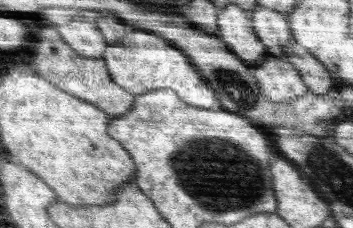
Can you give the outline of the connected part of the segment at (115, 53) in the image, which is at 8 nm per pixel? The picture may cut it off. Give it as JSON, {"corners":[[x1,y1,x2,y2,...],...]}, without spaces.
{"corners":[[137,30,129,36,121,38,119,44,114,44,105,52,104,59,108,63,112,77,117,84,132,92,135,96,145,95,151,91,170,88,177,91,177,96,188,105,197,108,219,110,223,109,217,92,211,90,199,76,199,69,195,70,187,56,176,46,169,46,165,38,153,32]]}

